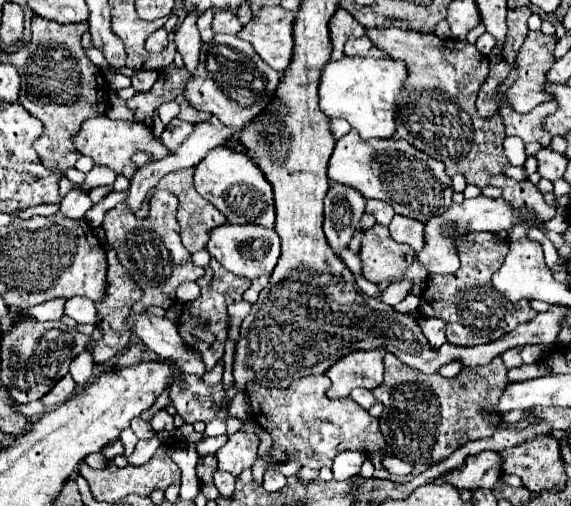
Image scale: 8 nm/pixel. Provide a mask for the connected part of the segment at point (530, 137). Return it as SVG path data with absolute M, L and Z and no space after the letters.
M544 102L528 114L514 114L508 106L502 106L500 116L506 128L506 136L518 136L524 144L538 142L542 146L548 146L552 138L542 130L542 118L546 118L546 114L552 114L554 110L554 102Z

